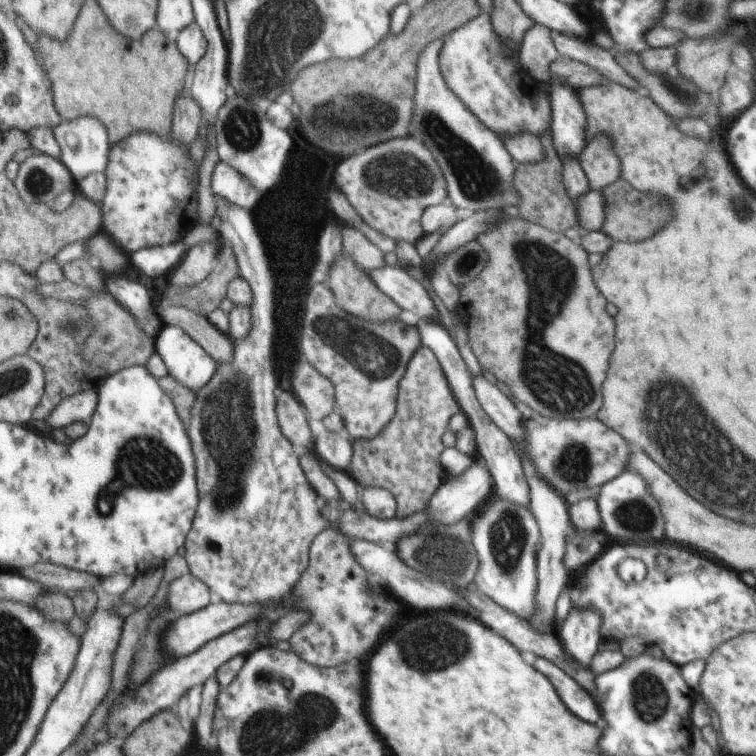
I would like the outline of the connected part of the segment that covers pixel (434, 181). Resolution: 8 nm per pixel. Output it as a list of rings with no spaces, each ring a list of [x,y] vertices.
[[[414,136],[382,142],[344,158],[340,164],[336,162],[333,182],[370,228],[395,242],[406,241],[413,245],[423,237],[420,218],[424,210],[442,204],[446,198],[446,182],[438,162],[426,144]]]

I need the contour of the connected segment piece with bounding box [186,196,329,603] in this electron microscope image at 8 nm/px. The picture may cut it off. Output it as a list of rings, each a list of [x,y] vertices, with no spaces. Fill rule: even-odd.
[[[216,196],[218,215],[224,223],[220,238],[231,248],[237,262],[238,274],[248,280],[253,291],[251,325],[249,331],[233,341],[235,350],[230,363],[220,365],[217,376],[195,395],[195,409],[189,427],[193,449],[197,456],[197,477],[201,491],[201,505],[193,532],[186,544],[186,559],[192,572],[205,580],[219,601],[225,603],[275,603],[293,590],[310,562],[310,548],[329,522],[322,514],[321,498],[304,476],[298,456],[289,439],[282,434],[274,412],[276,376],[270,356],[272,346],[272,302],[274,285],[272,269],[266,249],[257,236],[253,222],[241,218],[237,205],[226,206]]]

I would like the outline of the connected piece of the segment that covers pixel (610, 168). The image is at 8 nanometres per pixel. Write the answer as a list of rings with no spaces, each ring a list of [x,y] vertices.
[[[606,135],[592,137],[579,155],[579,162],[594,190],[602,190],[621,178],[620,157]]]

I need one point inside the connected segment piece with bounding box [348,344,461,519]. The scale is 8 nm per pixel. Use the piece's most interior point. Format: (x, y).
(405, 458)

